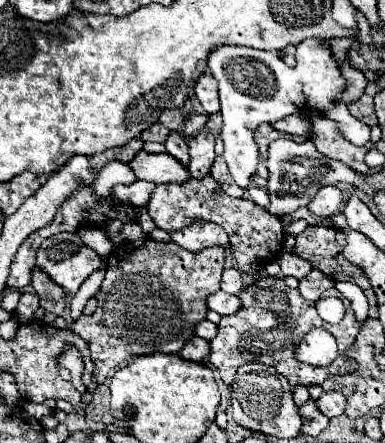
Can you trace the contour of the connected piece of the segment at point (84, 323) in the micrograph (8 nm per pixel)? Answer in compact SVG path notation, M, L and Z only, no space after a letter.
M143 238L143 240L137 240L137 242L123 242L121 246L117 246L113 250L113 254L107 258L107 270L105 270L105 280L101 284L101 290L97 292L97 300L99 300L99 306L97 310L91 314L91 316L85 316L81 314L81 318L77 322L73 322L73 330L89 344L89 350L91 350L91 358L95 362L95 378L101 382L109 376L111 370L115 368L121 368L121 366L127 366L133 358L137 356L145 356L145 354L153 354L153 352L167 352L167 354L179 354L181 348L193 338L193 328L203 322L207 318L207 296L213 294L213 292L219 292L221 290L221 272L223 272L223 248L207 248L207 250L201 250L201 252L189 252L173 242L155 242L155 240L149 240L149 238Z

